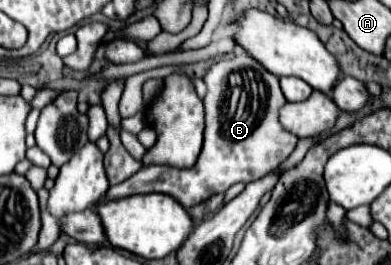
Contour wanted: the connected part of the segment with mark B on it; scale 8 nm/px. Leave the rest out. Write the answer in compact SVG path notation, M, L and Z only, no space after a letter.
M241 51L233 59L215 63L205 75L205 83L209 89L203 99L205 103L205 145L203 145L203 151L197 163L189 169L173 169L169 165L141 167L133 177L125 179L119 185L109 187L109 193L105 195L105 199L119 199L119 197L129 197L137 193L165 193L177 199L185 209L191 209L193 205L209 199L211 195L225 193L235 183L251 183L251 181L265 177L293 153L297 145L297 137L293 133L287 133L277 121L277 111L281 109L281 105L285 105L279 79L273 73L269 73L265 67L261 67L261 63L253 61L245 51Z

